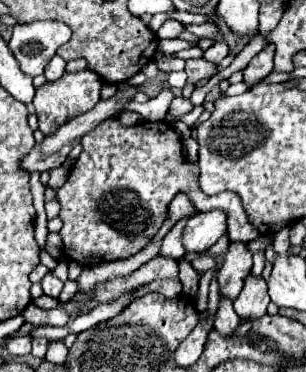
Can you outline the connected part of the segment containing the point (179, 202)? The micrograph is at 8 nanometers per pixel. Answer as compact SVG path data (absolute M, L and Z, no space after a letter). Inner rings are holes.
M178 193L172 202L170 202L170 208L168 208L168 218L166 218L166 222L162 224L162 227L158 231L158 234L152 239L151 242L157 242L158 240L162 240L164 236L166 236L166 232L178 222L178 220L182 220L182 218L188 218L188 216L192 216L192 214L196 214L196 208L188 197L184 193Z

